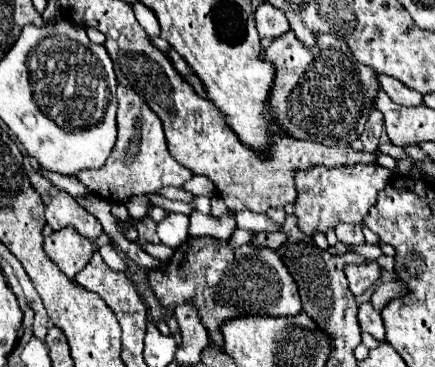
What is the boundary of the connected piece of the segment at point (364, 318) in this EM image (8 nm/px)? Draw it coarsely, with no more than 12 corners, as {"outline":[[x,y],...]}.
{"outline":[[370,302],[358,308],[360,328],[386,338],[382,314]]}

